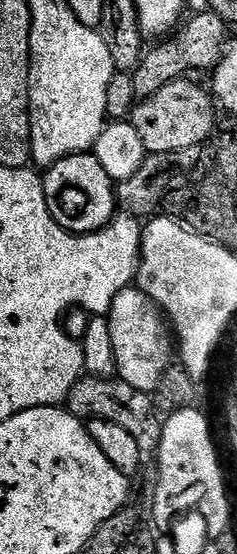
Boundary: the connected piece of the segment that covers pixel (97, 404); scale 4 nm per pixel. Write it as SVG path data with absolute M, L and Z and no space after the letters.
M83 375L82 379L76 382L76 386L72 386L65 407L83 422L91 420L116 422L122 429L128 430L132 438L136 438L136 446L140 446L144 454L154 454L158 451L162 441L163 414L155 406L151 393L136 390L136 386L128 386L128 382L121 378Z

